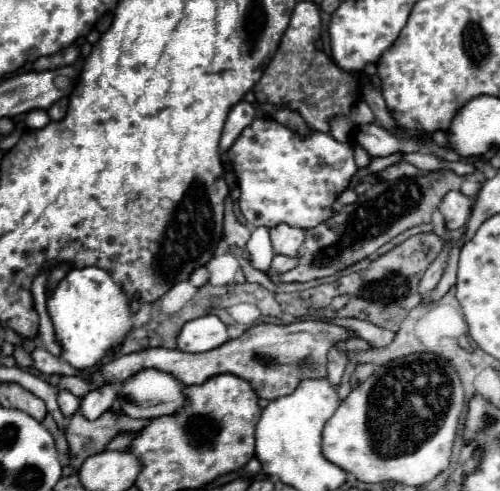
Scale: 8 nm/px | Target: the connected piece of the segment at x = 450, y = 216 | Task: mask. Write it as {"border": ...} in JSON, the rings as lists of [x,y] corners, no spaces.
{"border":[[[451,190],[443,196],[443,202],[439,204],[439,212],[445,216],[447,230],[459,230],[465,226],[471,214],[471,200],[465,194]]]}

